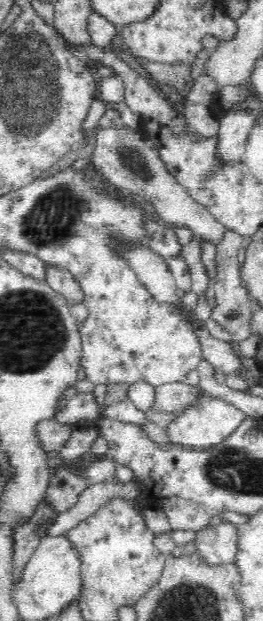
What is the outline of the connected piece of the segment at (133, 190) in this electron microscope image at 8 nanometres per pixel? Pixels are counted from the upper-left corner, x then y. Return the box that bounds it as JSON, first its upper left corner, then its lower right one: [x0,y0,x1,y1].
[91,127,227,245]

